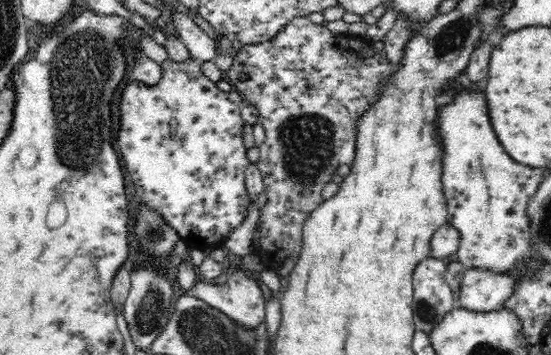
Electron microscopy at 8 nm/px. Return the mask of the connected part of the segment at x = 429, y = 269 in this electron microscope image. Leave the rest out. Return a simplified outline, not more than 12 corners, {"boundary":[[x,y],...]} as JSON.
{"boundary":[[433,256],[415,267],[416,330],[431,333],[457,308]]}

